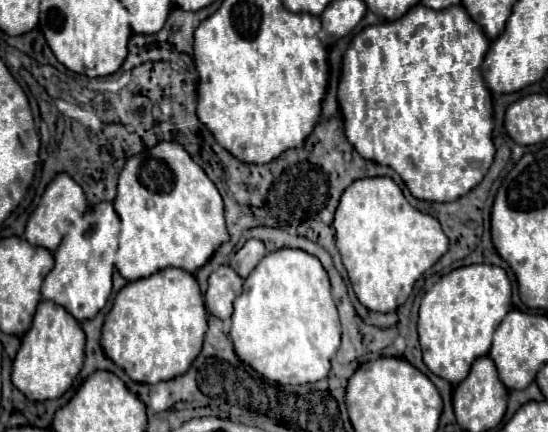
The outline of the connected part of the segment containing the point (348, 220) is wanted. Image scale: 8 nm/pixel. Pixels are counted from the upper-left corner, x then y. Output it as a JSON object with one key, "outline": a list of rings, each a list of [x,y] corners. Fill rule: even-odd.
{"outline":[[[388,176],[354,180],[340,198],[334,228],[350,284],[358,300],[376,312],[394,312],[404,304],[414,282],[448,250],[448,236],[440,222],[410,206]]]}

